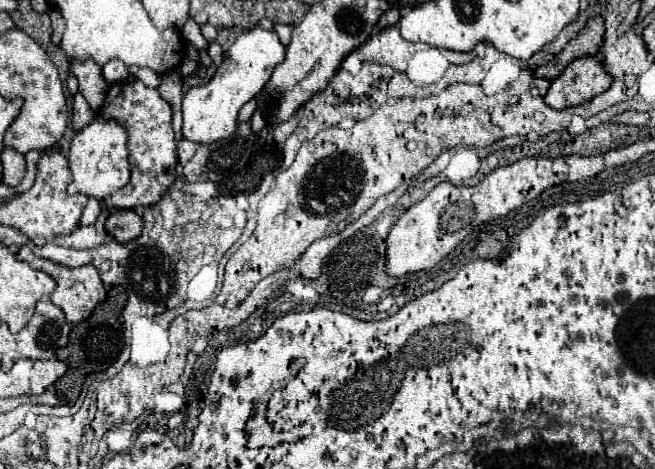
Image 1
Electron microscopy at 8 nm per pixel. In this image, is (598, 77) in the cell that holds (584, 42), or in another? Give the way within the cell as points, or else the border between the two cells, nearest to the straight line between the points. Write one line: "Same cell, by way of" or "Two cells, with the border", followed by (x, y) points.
Two cells, with the border (552, 80), (560, 77), (565, 67), (571, 61), (584, 56), (599, 56)

